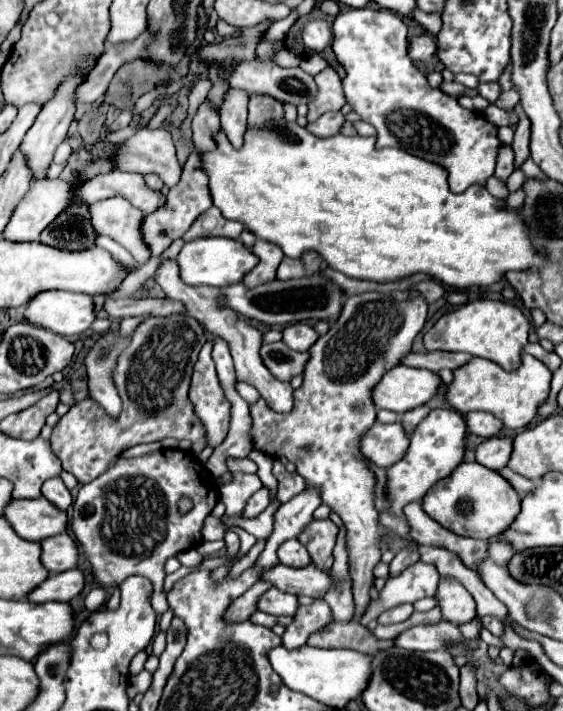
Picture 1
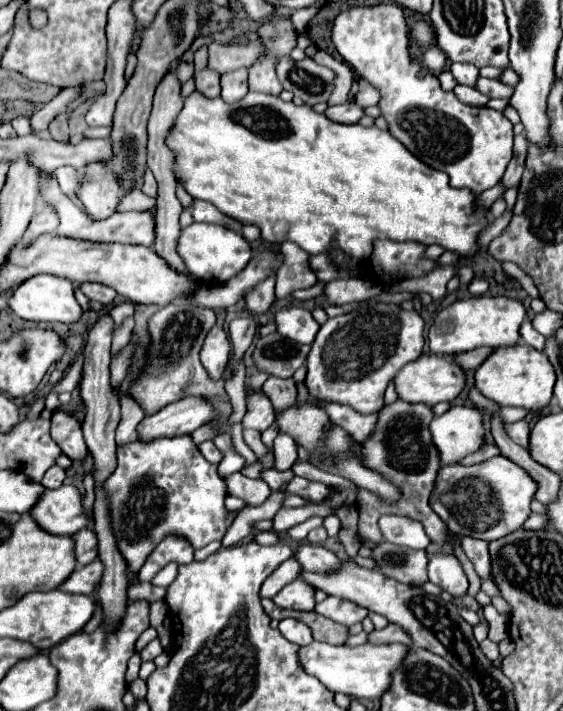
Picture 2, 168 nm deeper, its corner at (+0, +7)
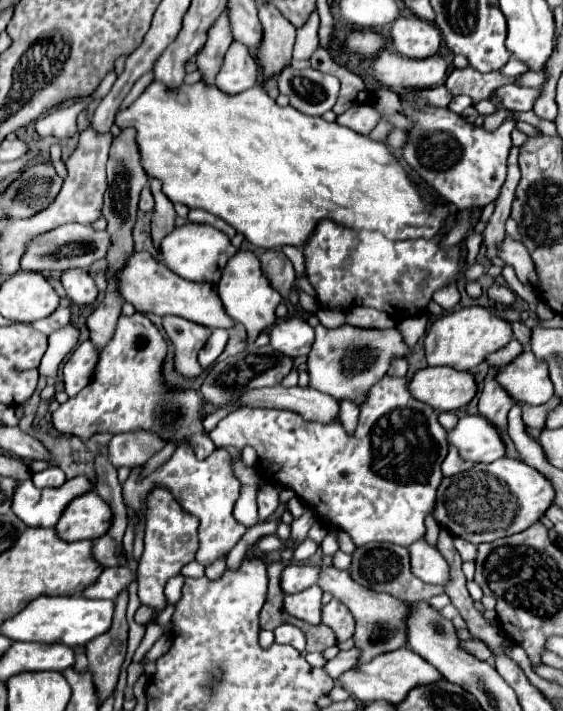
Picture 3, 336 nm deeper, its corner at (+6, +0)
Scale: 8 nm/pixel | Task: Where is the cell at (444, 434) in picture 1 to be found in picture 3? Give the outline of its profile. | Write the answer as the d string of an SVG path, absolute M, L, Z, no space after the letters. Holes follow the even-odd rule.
M482 415L460 417L456 429L448 433L448 443L458 447L460 455L472 463L490 463L506 455L498 429Z

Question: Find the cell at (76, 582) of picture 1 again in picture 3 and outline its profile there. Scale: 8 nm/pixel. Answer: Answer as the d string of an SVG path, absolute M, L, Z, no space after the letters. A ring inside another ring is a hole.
M112 567L112 569L104 569L104 573L98 577L98 581L94 583L94 587L86 587L82 591L84 597L88 599L116 599L116 595L120 595L124 589L128 589L128 585L132 581L136 581L136 571L130 571L128 567Z

